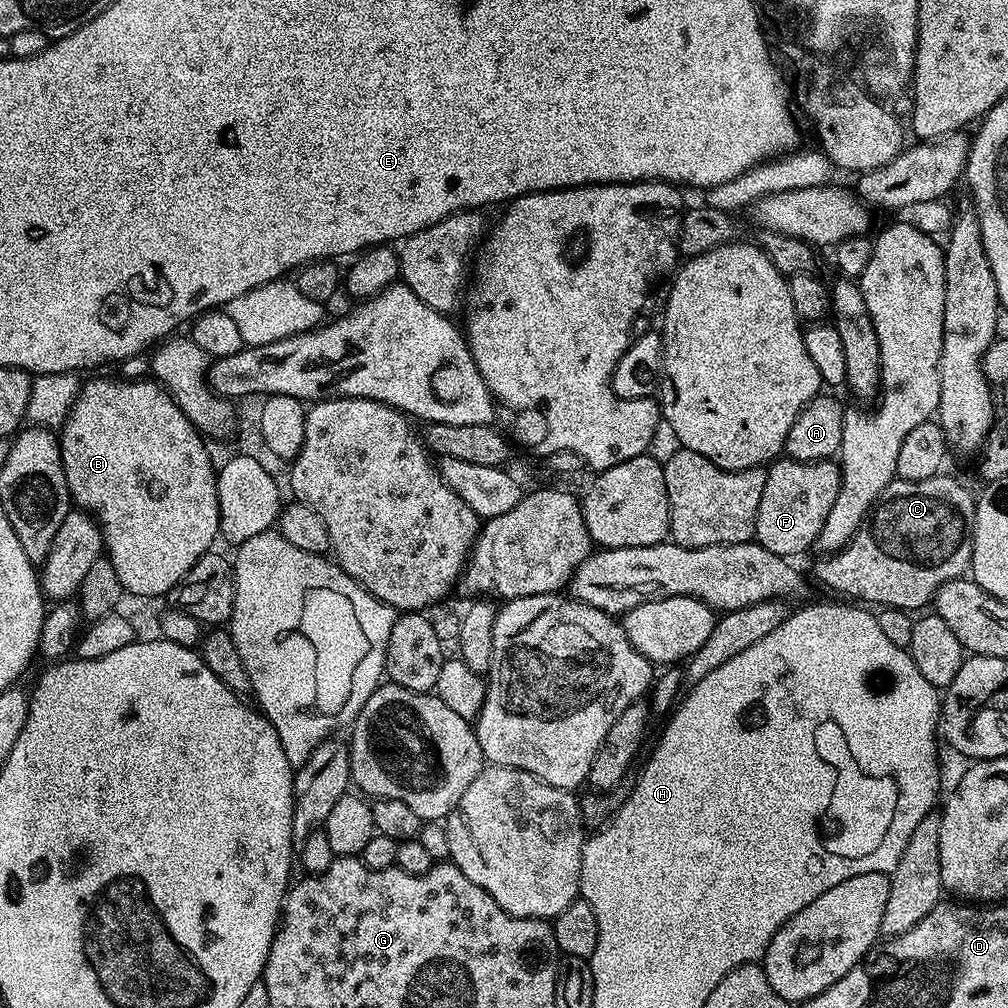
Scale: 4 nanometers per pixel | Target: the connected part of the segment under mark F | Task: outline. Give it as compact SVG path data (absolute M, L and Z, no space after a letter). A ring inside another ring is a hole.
M777 458L767 465L766 468L766 487L762 489L762 502L758 502L758 518L756 519L755 543L761 544L770 554L778 554L785 558L796 558L799 552L804 552L807 548L811 549L818 538L818 530L822 530L826 517L830 514L830 509L834 507L834 498L838 498L840 489L840 466L835 459L831 460L790 460L787 458Z

